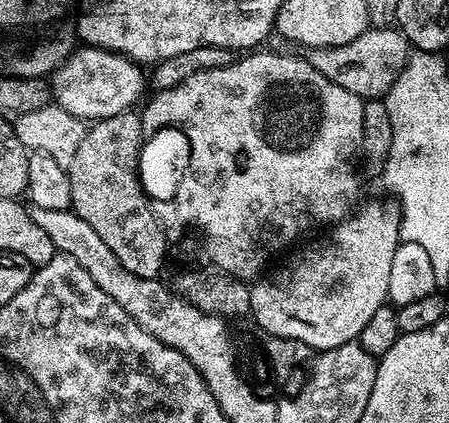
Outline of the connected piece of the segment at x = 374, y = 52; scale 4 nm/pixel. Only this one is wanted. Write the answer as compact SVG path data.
M389 26L367 28L348 45L313 48L308 58L310 64L324 77L356 93L365 101L383 98L390 91L409 56L410 46L406 38L397 28Z

